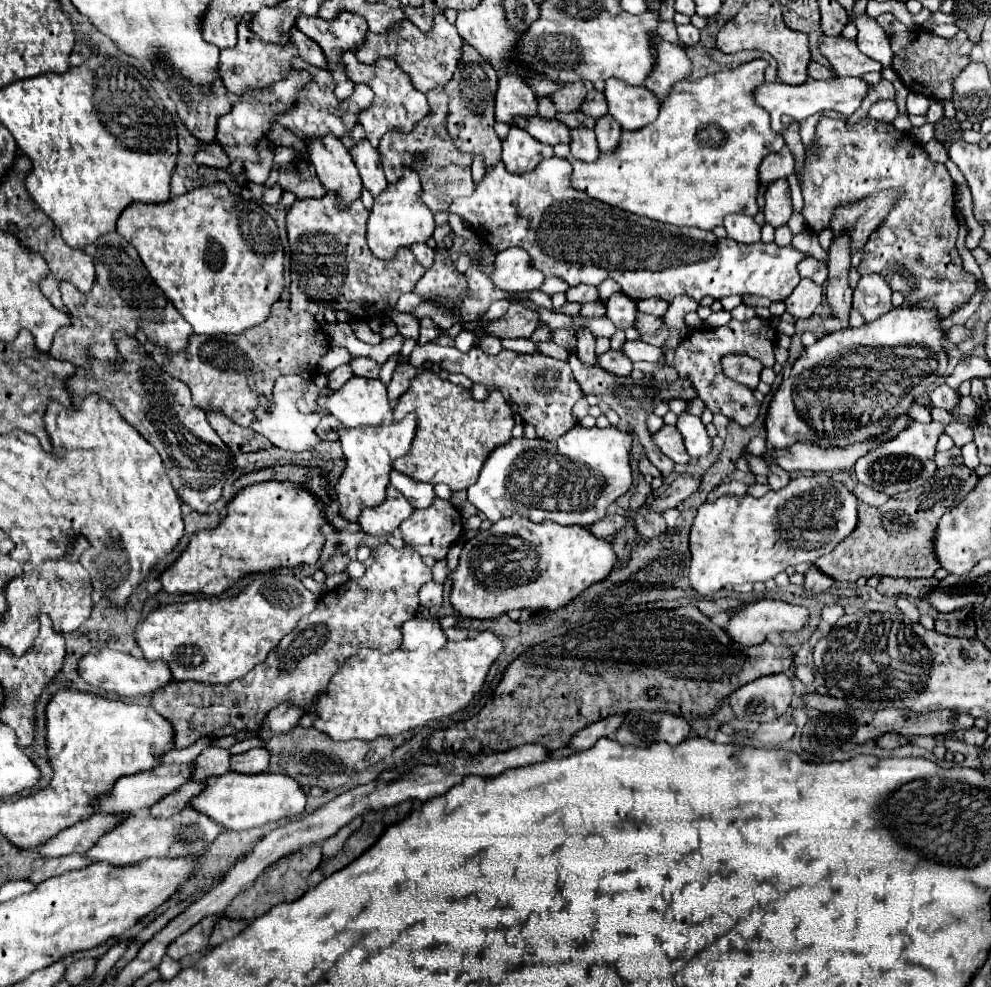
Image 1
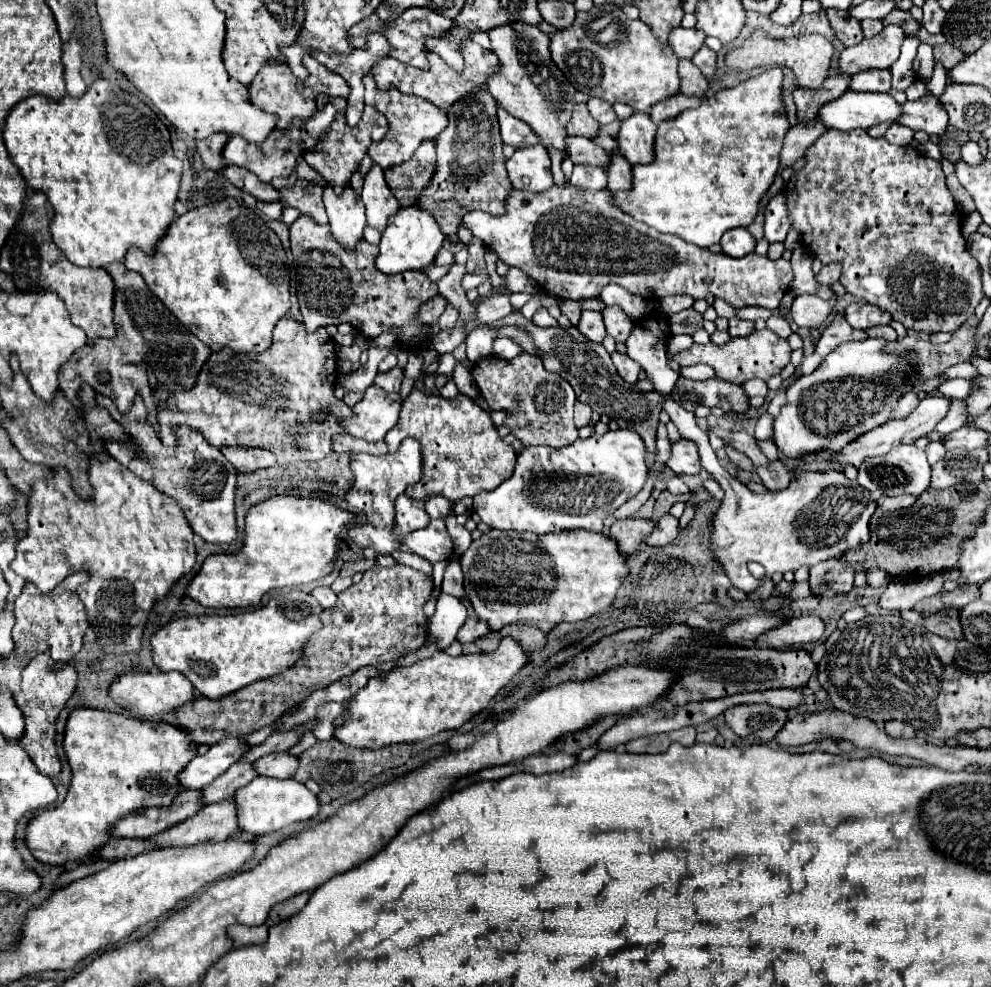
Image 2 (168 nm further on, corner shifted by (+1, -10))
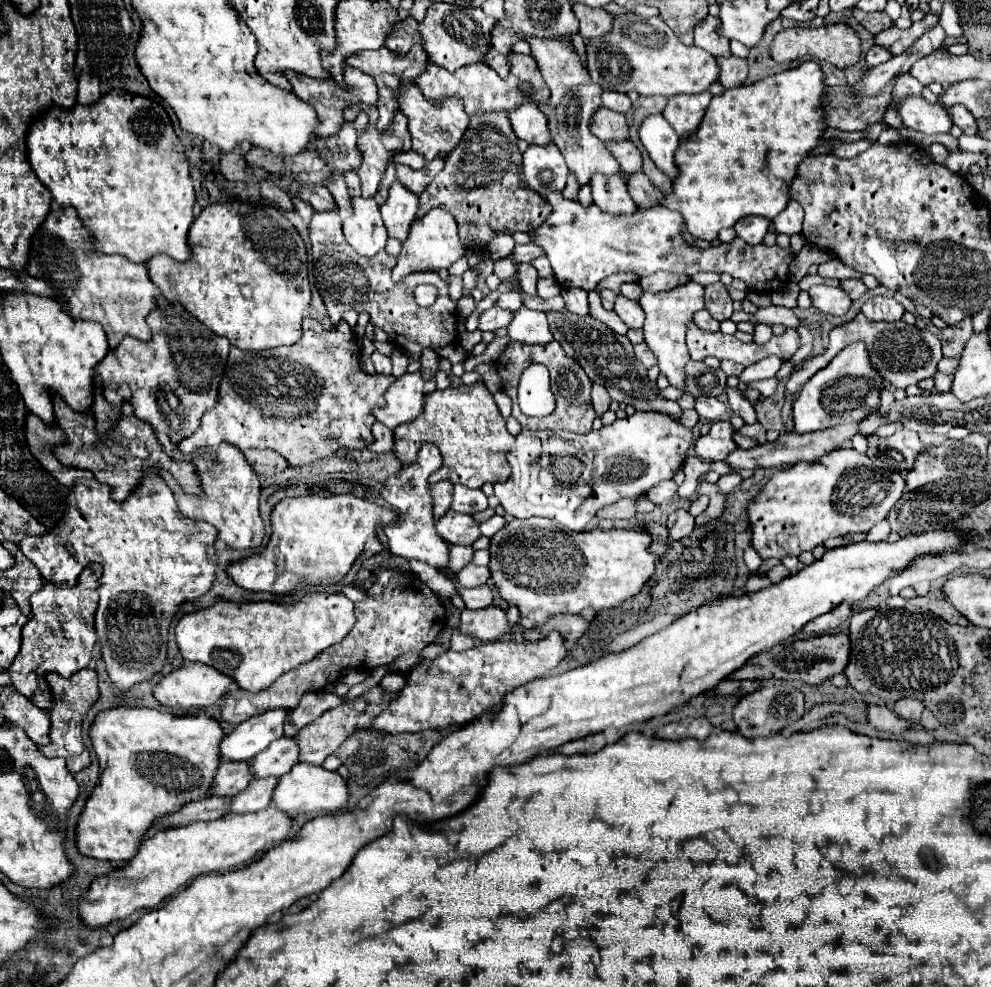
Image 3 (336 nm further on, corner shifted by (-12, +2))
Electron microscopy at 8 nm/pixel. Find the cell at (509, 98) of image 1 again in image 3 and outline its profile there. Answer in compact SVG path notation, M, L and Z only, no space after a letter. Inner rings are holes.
M524 104L522 108L516 108L514 112L510 112L508 118L518 138L538 146L546 146L552 142L552 136L548 130L548 118L536 104Z

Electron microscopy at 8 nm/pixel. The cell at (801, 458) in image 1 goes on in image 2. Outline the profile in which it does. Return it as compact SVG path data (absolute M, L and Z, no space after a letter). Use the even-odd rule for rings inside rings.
M923 398L919 402L919 406L913 410L913 414L909 414L907 418L903 420L889 420L873 430L869 430L865 436L859 436L857 440L853 440L853 444L847 444L845 448L837 450L835 456L831 458L833 464L839 466L839 470L843 470L847 464L859 468L867 458L875 458L875 456L883 456L887 452L891 452L893 448L899 448L903 444L913 444L917 438L921 436L927 436L933 432L933 428L937 426L937 422L941 422L949 410L951 402L945 400L945 398Z

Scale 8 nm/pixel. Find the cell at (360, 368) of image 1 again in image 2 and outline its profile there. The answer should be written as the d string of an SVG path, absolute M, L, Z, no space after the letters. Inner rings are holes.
M393 368L389 372L379 372L373 380L373 386L377 388L383 388L387 392L399 392L399 386L401 386L401 380L403 380L403 368Z

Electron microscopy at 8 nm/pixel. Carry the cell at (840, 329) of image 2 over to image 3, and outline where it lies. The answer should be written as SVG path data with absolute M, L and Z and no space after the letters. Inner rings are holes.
M858 314L852 322L846 322L838 328L834 328L830 332L830 338L832 338L832 342L830 342L830 346L826 348L824 354L820 354L816 358L810 358L810 360L804 360L796 368L796 372L790 376L786 386L792 394L796 394L806 380L810 380L818 370L826 368L836 354L840 354L846 346L850 346L854 342L864 342L866 344L872 368L878 370L878 374L882 376L886 386L894 386L894 388L906 388L910 384L918 384L924 378L932 378L936 374L936 364L942 358L940 340L932 332L910 326L904 320L892 322L892 324L890 322L870 322L870 320L866 320L866 316Z

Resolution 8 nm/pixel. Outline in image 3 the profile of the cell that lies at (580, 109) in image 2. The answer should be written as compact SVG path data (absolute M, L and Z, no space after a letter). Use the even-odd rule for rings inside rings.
M600 108L594 114L594 124L592 132L594 136L598 136L602 142L624 142L628 140L628 122L624 114L618 112L610 112L608 108Z

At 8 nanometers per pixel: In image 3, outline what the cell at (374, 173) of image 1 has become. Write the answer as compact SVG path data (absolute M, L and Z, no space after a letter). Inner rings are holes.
M394 182L386 204L380 206L384 226L388 228L388 236L396 238L398 242L404 242L416 218L416 210L418 210L418 196L402 188L402 184Z

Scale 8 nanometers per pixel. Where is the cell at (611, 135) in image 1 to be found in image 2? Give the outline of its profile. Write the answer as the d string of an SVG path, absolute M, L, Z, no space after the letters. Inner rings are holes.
M609 152L611 162L607 164L607 176L609 176L609 184L607 188L611 192L619 192L619 190L627 190L629 182L631 182L631 164L621 156L621 152Z

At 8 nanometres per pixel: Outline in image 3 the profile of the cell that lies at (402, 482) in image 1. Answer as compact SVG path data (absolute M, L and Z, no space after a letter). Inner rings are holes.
M462 484L454 486L454 502L452 502L452 510L458 512L482 512L488 508L488 498L484 496L482 490L470 490L470 488L462 488Z

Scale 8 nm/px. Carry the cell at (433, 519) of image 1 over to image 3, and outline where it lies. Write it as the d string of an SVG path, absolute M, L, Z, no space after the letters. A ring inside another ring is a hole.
M446 512L438 524L436 524L438 532L442 532L442 536L446 536L446 540L450 544L462 544L462 546L472 546L482 534L480 534L480 526L478 522L464 512Z

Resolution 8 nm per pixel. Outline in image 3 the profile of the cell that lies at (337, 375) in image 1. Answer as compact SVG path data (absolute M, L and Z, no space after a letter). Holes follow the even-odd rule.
M372 352L372 362L374 362L374 368L376 368L376 372L378 374L392 374L392 360L388 358L388 356L384 356L384 354L380 354L380 352Z

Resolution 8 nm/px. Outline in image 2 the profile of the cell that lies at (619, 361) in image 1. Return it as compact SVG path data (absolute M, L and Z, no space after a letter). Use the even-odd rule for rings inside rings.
M613 352L611 360L613 360L613 364L615 364L615 368L617 368L621 378L625 378L629 384L637 382L641 366L635 360L631 360L627 354L619 354L619 352Z

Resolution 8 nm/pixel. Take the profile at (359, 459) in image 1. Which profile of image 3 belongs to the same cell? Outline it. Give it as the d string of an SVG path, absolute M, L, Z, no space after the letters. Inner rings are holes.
M424 444L420 448L418 460L412 466L402 466L402 470L392 476L384 488L382 488L382 498L398 510L400 518L394 524L384 526L384 532L390 540L390 552L398 558L404 560L420 560L426 562L434 568L446 568L450 562L450 544L438 534L436 530L436 520L434 520L434 510L432 510L432 496L430 496L430 482L428 476L436 472L442 466L442 456L434 444Z

